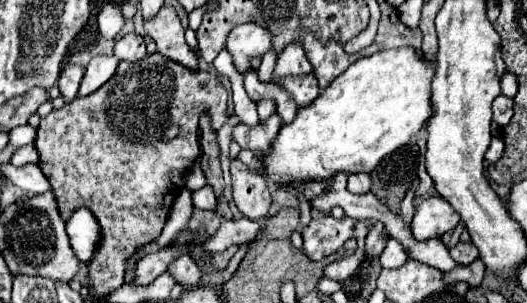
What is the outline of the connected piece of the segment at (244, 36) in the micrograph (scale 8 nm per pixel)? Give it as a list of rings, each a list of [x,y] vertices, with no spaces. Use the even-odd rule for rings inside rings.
[[[252,22],[240,24],[232,28],[224,48],[230,52],[232,62],[240,74],[252,72],[256,68],[250,64],[250,60],[260,58],[270,50],[270,32]]]

